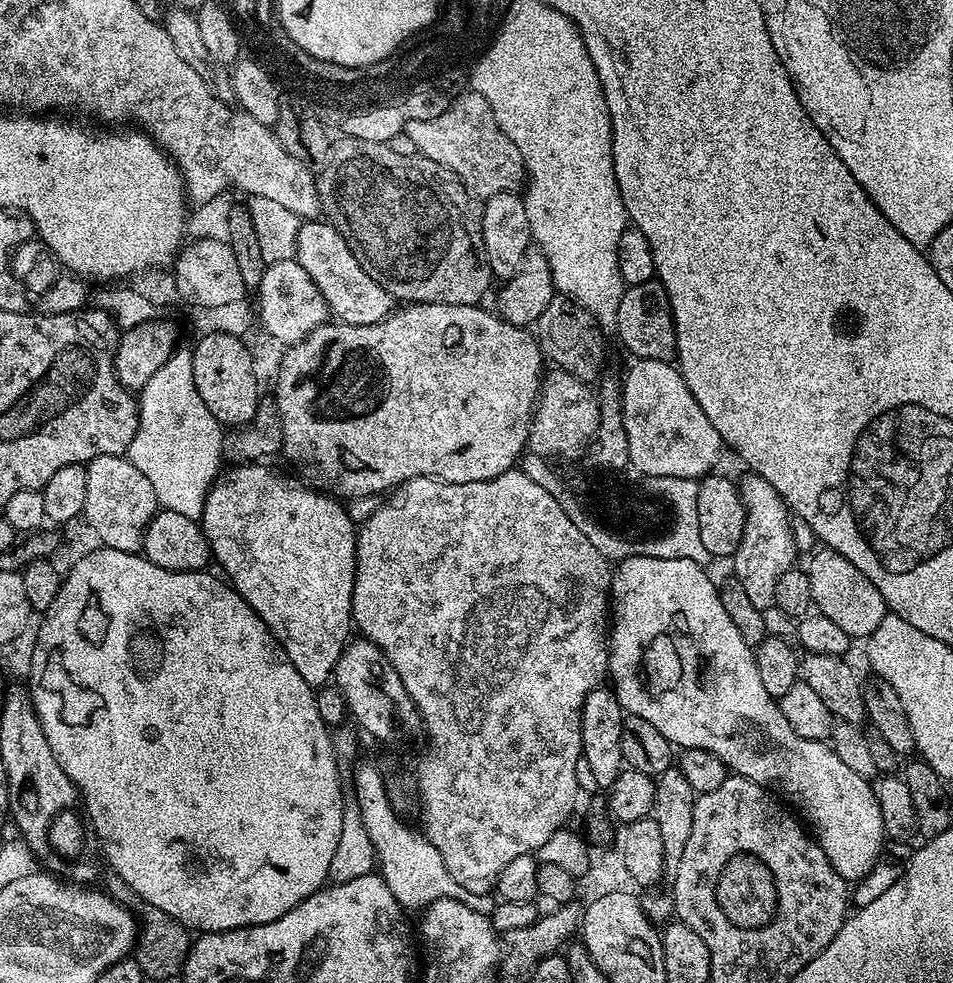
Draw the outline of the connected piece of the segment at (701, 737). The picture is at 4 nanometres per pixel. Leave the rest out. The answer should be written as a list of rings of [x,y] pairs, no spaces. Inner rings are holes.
[[[631,556],[615,565],[610,593],[612,609],[610,612],[608,670],[620,707],[627,715],[646,718],[646,722],[650,722],[650,726],[654,726],[657,730],[662,730],[665,738],[677,749],[705,748],[710,750],[710,754],[714,754],[728,767],[729,773],[744,776],[750,782],[760,784],[763,788],[779,794],[809,825],[813,824],[810,832],[816,845],[824,851],[826,858],[830,858],[830,866],[834,866],[834,870],[838,870],[842,879],[855,882],[866,878],[866,874],[870,874],[878,854],[886,843],[884,827],[882,826],[882,810],[878,810],[875,787],[869,780],[862,778],[862,774],[854,774],[854,770],[848,769],[838,759],[838,754],[834,754],[832,747],[825,741],[802,738],[798,734],[794,734],[794,730],[790,730],[790,722],[786,722],[786,718],[782,718],[779,703],[770,694],[766,694],[766,689],[763,688],[761,680],[758,679],[758,666],[756,665],[753,645],[742,642],[742,634],[738,634],[734,622],[730,622],[730,614],[726,614],[726,610],[722,606],[717,581],[712,581],[704,571],[705,569],[701,565],[690,562],[686,558],[666,558],[663,560],[649,556]]]

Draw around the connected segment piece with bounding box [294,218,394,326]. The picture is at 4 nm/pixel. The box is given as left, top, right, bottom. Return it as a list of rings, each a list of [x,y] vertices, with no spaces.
[[[320,218],[305,219],[298,230],[294,259],[310,274],[322,298],[328,303],[329,313],[339,323],[366,326],[379,324],[392,315],[392,296],[382,290],[382,286],[378,286],[378,282],[374,282],[362,266],[358,266],[358,258],[354,258],[354,250],[348,245],[348,240],[331,222]]]

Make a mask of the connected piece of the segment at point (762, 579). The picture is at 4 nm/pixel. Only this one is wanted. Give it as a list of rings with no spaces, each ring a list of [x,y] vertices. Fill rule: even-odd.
[[[755,474],[739,477],[738,487],[742,504],[746,510],[746,526],[742,530],[742,542],[735,556],[731,557],[731,571],[742,582],[750,602],[761,609],[775,604],[774,586],[778,586],[778,578],[786,574],[797,563],[796,536],[792,533],[790,509],[784,499],[766,482],[766,478]]]

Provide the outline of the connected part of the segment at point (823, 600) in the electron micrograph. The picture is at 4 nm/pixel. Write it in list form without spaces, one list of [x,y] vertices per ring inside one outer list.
[[[821,547],[818,550],[806,566],[813,605],[826,618],[837,623],[852,639],[867,638],[878,628],[882,618],[888,615],[885,599],[874,586],[874,582],[870,582],[866,574],[862,574],[849,559],[832,548]]]

